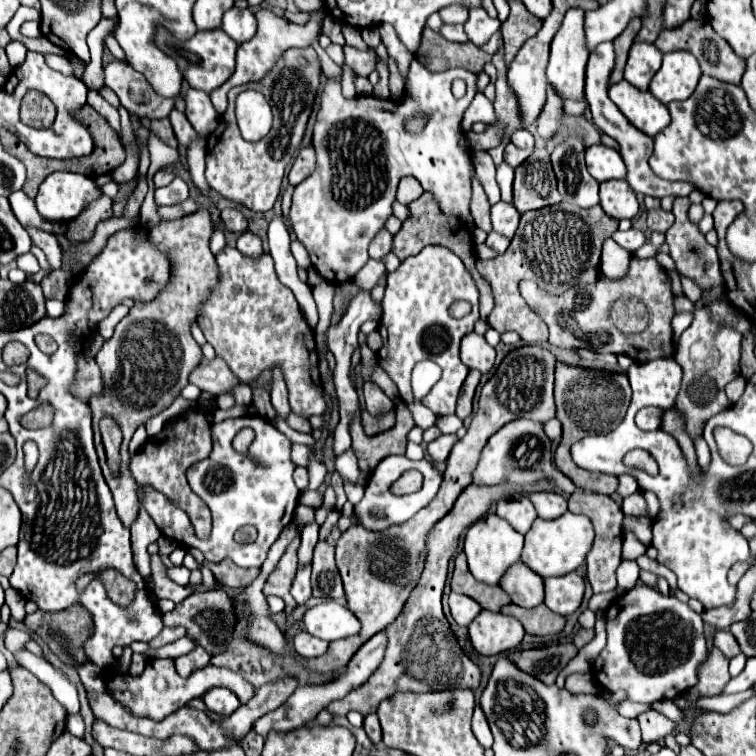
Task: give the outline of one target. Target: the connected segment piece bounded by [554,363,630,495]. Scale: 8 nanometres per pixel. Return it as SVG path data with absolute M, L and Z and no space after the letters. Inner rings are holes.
M564 363L556 365L556 417L562 423L562 441L554 453L556 467L574 481L576 487L580 487L586 493L602 493L612 495L618 489L618 477L616 475L604 475L594 471L584 471L572 463L570 447L572 443L580 441L586 435L592 435L588 429L614 429L622 417L614 413L626 413L630 403L630 383L628 377L622 373L606 373L606 371L592 371L592 369L580 369L580 367L568 367Z

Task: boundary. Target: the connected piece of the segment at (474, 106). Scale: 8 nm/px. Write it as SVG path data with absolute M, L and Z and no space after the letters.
M478 93L474 97L474 101L470 103L470 109L464 113L464 119L462 119L464 131L470 131L476 121L482 121L482 123L488 123L488 125L496 123L494 107L492 107L492 103L482 93Z

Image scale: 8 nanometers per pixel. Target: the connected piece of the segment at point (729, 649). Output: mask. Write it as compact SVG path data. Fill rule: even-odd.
M718 631L716 637L714 637L714 645L716 645L720 651L724 651L724 655L726 655L728 659L732 659L734 655L740 653L740 647L738 647L738 643L736 643L736 639L734 639L734 635L732 635L730 631Z

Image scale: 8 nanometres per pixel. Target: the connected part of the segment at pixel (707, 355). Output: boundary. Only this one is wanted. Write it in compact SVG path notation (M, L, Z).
M675 296L674 307L676 313L689 311L694 315L692 325L678 339L676 359L684 371L684 377L682 377L680 393L674 403L674 409L684 419L684 431L694 441L694 439L702 437L704 425L710 417L714 417L716 413L730 407L728 397L724 393L724 387L728 381L736 379L740 373L742 335L738 331L732 331L732 327L720 327L720 323L716 323L716 319L712 319L712 315L708 315L706 307L696 309L694 303L685 296Z

